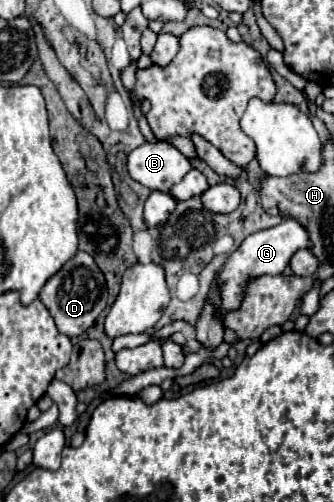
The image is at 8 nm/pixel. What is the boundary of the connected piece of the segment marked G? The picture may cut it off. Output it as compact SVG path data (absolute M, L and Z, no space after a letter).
M284 218L278 226L272 226L272 228L260 230L256 234L250 234L240 244L240 248L230 254L230 258L226 260L226 264L222 266L222 270L216 276L216 280L220 282L220 292L222 292L220 316L224 316L228 310L236 310L240 306L244 284L250 276L282 274L286 270L292 254L300 248L310 248L310 246L312 246L312 242L308 238L308 230L304 230L304 226L300 226L300 222L296 222L294 218Z

